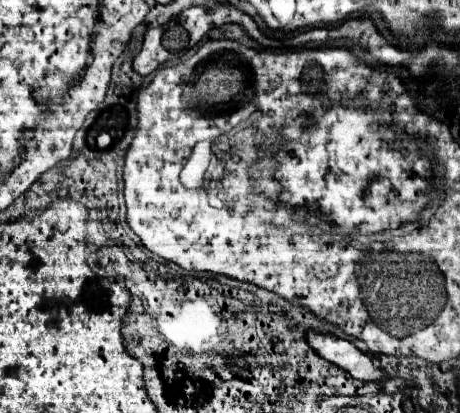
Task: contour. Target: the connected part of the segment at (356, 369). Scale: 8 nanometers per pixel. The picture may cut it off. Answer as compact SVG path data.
M309 332L307 338L309 338L309 344L313 346L313 350L321 352L325 360L337 364L339 368L349 372L355 380L369 382L369 380L385 378L385 372L375 368L371 358L367 354L363 354L361 350L357 350L351 342L335 338L335 336L315 334L315 332Z

